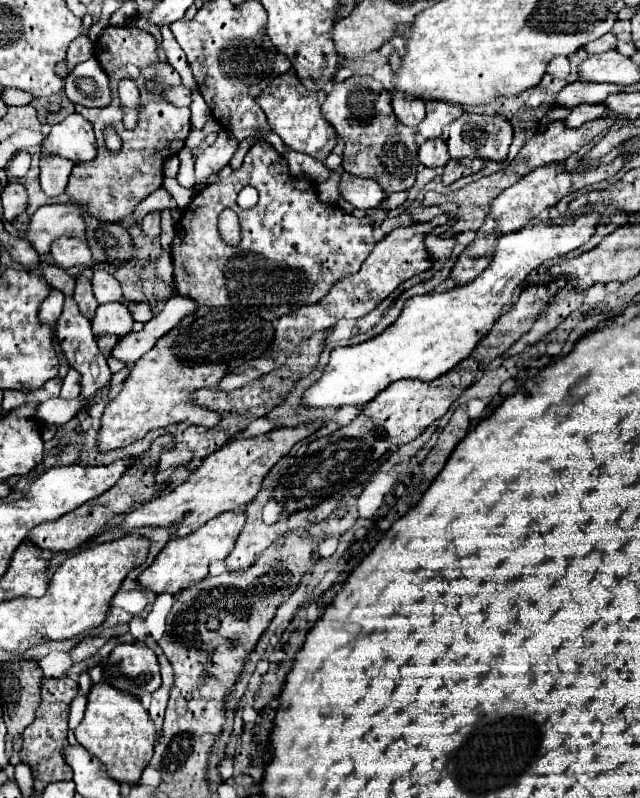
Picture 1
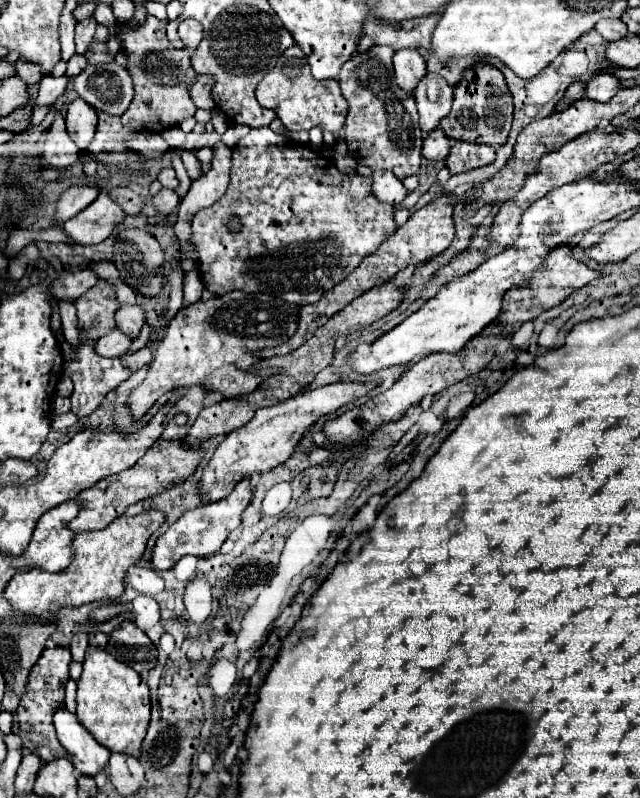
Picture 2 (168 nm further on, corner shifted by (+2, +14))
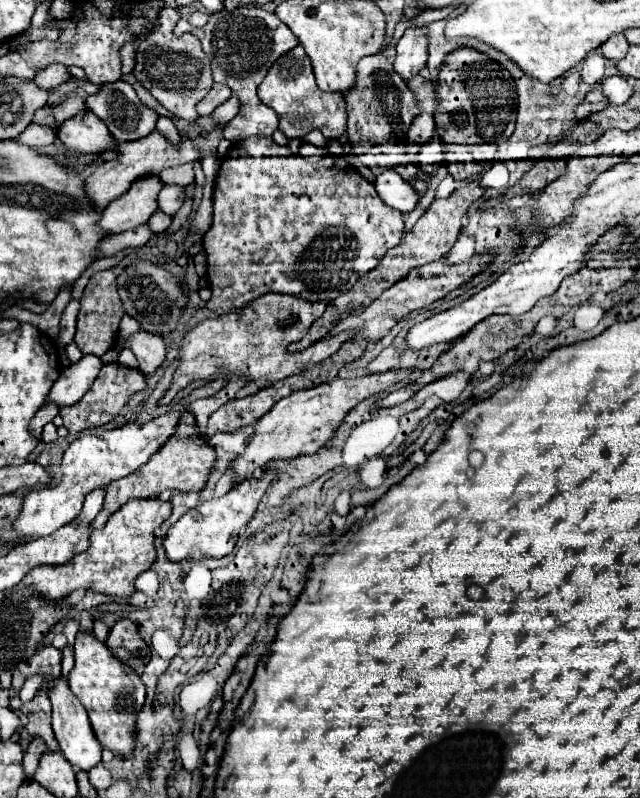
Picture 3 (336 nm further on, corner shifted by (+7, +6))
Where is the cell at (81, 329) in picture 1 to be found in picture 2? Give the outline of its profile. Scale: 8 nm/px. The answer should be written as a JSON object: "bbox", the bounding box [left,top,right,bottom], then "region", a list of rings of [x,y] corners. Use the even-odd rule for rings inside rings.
{"bbox":[65,342,131,418],"region":[[[93,342],[89,344],[79,344],[79,350],[77,350],[79,358],[73,360],[73,362],[67,362],[65,364],[65,374],[73,380],[75,388],[73,388],[73,394],[69,396],[71,398],[71,412],[77,416],[77,418],[85,418],[89,414],[93,414],[101,402],[105,400],[105,396],[115,390],[123,380],[127,380],[131,376],[131,370],[125,368],[121,364],[119,358],[101,358],[95,354],[93,350]]]}

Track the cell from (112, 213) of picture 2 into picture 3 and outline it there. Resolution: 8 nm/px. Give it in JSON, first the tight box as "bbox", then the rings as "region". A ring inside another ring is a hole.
{"bbox":[98,176,162,236],"region":[[[158,176],[138,178],[124,196],[114,198],[100,212],[98,226],[104,230],[106,236],[112,236],[112,234],[122,234],[126,230],[134,230],[146,224],[146,220],[158,208],[156,196],[160,188],[162,188],[162,182],[158,180]]]}

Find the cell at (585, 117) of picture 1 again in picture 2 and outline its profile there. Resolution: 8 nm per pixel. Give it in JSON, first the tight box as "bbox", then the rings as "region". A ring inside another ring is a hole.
{"bbox":[585,72,621,102],"region":[[[603,72],[601,76],[593,78],[591,82],[587,82],[587,92],[585,96],[591,100],[599,100],[599,102],[609,102],[621,88],[621,82],[611,76],[609,72]]]}

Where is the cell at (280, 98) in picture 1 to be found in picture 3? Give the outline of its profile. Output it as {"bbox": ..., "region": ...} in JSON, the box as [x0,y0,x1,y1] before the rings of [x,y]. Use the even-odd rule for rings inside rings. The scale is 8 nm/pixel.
{"bbox":[258,46,346,140],"region":[[[302,46],[292,48],[290,52],[280,56],[278,62],[272,64],[270,72],[258,86],[258,98],[278,114],[278,120],[280,120],[278,130],[290,140],[304,138],[314,128],[318,128],[328,140],[340,138],[346,130],[344,94],[342,92],[322,92],[316,86],[312,64]]]}

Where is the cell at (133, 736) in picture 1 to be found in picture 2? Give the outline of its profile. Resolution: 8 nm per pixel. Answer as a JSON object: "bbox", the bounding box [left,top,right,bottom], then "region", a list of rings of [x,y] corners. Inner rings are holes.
{"bbox":[77,646,151,756],"region":[[[89,646],[83,660],[83,672],[77,680],[77,716],[81,724],[95,736],[99,744],[113,752],[123,752],[129,756],[141,754],[141,742],[147,734],[149,718],[151,718],[151,702],[149,702],[149,686],[143,682],[143,678],[127,664],[115,660],[105,648]]]}

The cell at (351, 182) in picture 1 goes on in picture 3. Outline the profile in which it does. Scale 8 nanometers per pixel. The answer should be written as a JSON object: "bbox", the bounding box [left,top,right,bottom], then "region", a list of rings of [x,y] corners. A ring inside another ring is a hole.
{"bbox":[374,170,418,212],"region":[[[386,170],[384,174],[380,174],[374,186],[382,202],[398,212],[410,212],[418,202],[418,194],[414,192],[414,188],[406,184],[394,170]]]}

